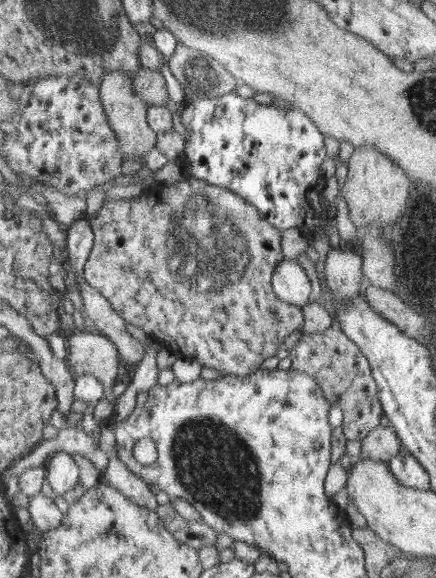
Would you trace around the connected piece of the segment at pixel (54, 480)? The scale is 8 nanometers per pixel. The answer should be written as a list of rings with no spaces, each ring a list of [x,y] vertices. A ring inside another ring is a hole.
[[[59,452],[50,460],[48,466],[48,482],[55,494],[62,495],[75,488],[79,482],[79,466],[73,456],[67,452]]]

